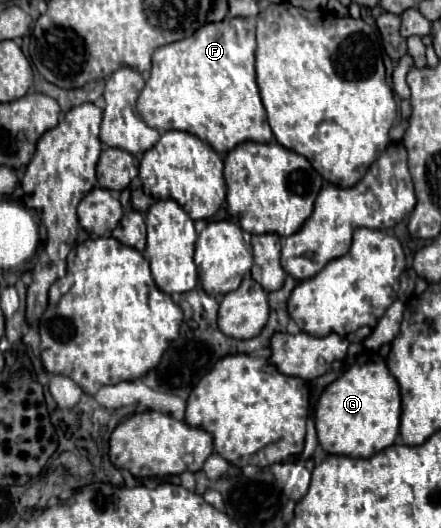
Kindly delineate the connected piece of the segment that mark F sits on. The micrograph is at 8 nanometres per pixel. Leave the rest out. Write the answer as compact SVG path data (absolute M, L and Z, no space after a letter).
M240 16L210 22L196 30L194 36L160 46L152 56L152 76L138 96L140 118L156 130L184 130L210 144L218 154L230 152L242 142L272 142L274 134L266 122L266 110L260 100L254 72L256 38L254 26Z

